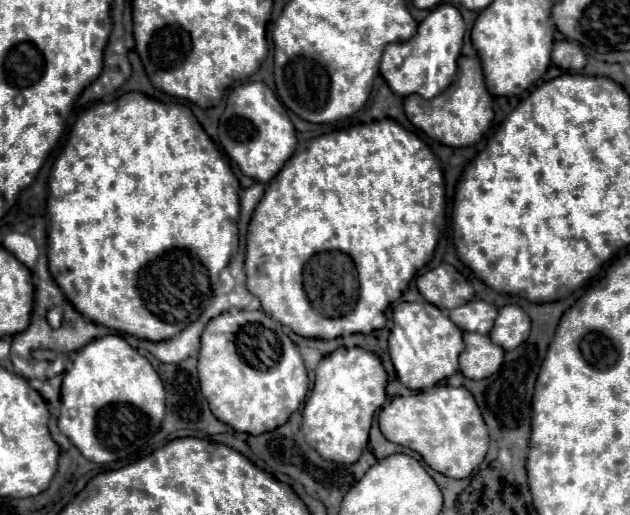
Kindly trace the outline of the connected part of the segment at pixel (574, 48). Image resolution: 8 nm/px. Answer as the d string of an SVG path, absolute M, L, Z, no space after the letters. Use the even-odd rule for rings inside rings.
M558 41L552 51L552 63L564 71L580 73L586 65L586 55L582 53L580 45L574 41Z

